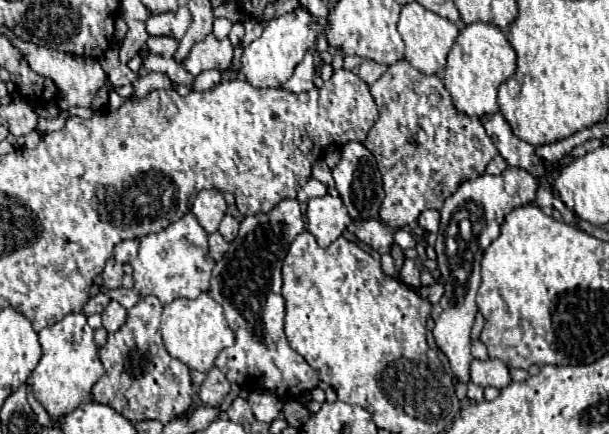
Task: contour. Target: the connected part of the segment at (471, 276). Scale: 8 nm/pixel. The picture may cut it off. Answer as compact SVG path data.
M564 155L560 163L552 163L544 177L536 177L526 169L520 167L508 167L500 175L480 175L472 181L464 181L456 193L452 193L444 207L440 209L440 229L436 239L436 261L438 269L444 279L444 295L440 299L442 315L436 321L434 327L434 339L442 353L448 357L452 373L462 381L470 381L470 329L474 323L474 317L478 313L476 307L476 293L480 287L480 261L486 247L498 237L500 227L504 223L504 217L526 203L532 203L536 199L536 191L542 183L554 181L562 165L570 165L574 161L572 155Z

